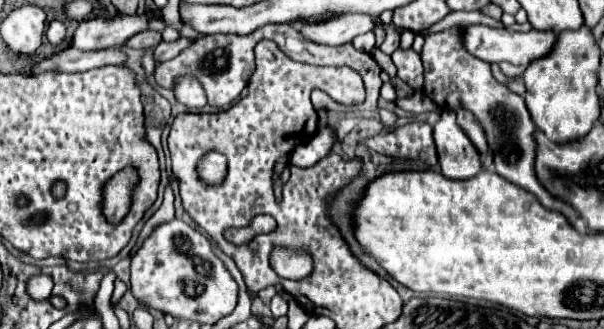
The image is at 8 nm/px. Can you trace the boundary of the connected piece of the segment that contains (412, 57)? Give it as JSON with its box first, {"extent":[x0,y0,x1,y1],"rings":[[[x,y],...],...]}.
{"extent":[393,48,423,90],"rings":[[[411,48],[411,50],[395,50],[393,52],[393,62],[397,66],[397,76],[409,84],[413,90],[423,88],[423,66],[421,66],[421,56]]]}

